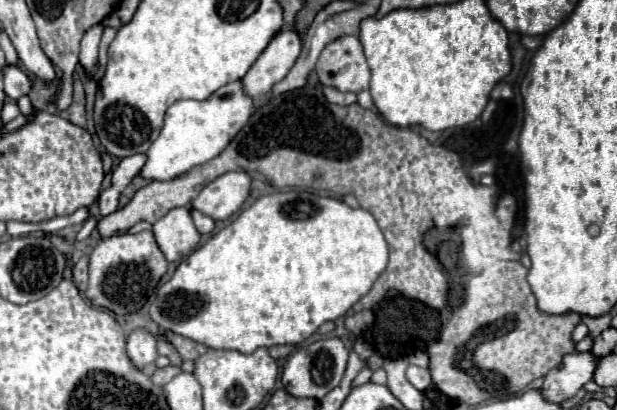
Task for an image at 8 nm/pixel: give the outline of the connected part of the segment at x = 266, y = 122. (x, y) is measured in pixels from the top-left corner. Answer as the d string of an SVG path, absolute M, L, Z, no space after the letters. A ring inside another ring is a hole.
M306 85L302 89L288 91L288 93L276 95L276 97L268 97L268 99L256 103L256 109L250 115L248 123L240 129L236 139L232 139L232 143L228 143L228 147L216 159L208 161L206 165L194 167L186 175L176 177L172 181L148 183L132 197L132 201L124 209L114 211L112 215L100 219L98 229L100 229L102 237L110 237L116 231L128 231L138 221L156 223L172 207L188 207L192 203L192 199L200 193L202 187L206 187L212 179L224 175L228 171L246 171L252 179L266 181L274 187L312 187L312 189L332 191L334 195L352 193L358 199L360 207L370 211L376 217L376 221L378 221L378 225L388 241L388 247L390 247L390 263L374 285L378 289L372 289L366 297L362 297L354 309L374 307L378 303L378 291L388 291L388 289L396 289L402 295L406 295L408 299L416 299L416 301L422 301L434 309L442 309L446 305L446 297L448 297L448 281L446 281L436 257L430 255L422 243L424 233L432 227L432 215L440 209L440 205L448 205L448 197L452 197L452 195L456 195L456 207L460 207L460 203L464 201L464 207L472 207L472 209L480 207L482 211L494 211L496 201L502 193L502 189L498 185L492 185L492 187L474 185L470 181L470 177L464 173L462 161L456 153L452 153L444 147L432 145L428 139L414 133L412 129L402 129L402 127L394 127L390 123L384 123L376 111L362 109L358 103L352 103L348 107L328 103L324 99L320 87Z

